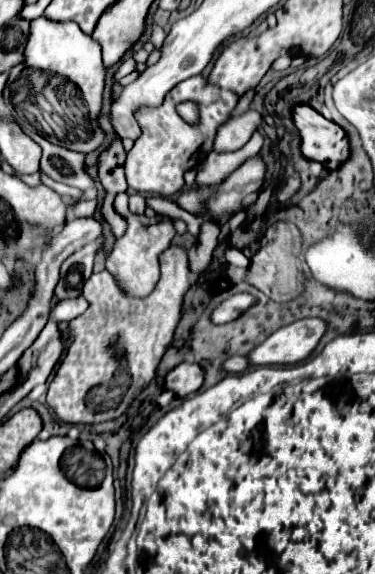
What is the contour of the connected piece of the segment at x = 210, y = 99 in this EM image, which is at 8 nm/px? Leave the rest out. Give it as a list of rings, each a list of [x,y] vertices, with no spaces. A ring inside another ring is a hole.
[[[198,75],[186,79],[184,83],[178,83],[172,91],[168,91],[160,107],[136,109],[136,119],[140,123],[142,135],[136,139],[134,147],[126,155],[124,169],[128,187],[136,193],[152,193],[162,197],[176,195],[184,187],[184,173],[194,165],[202,163],[206,155],[212,151],[216,129],[228,121],[238,99],[240,97],[234,91],[224,91],[214,83],[208,83],[208,77]],[[184,101],[192,101],[198,105],[200,115],[196,123],[186,123],[178,115],[176,105]]]

